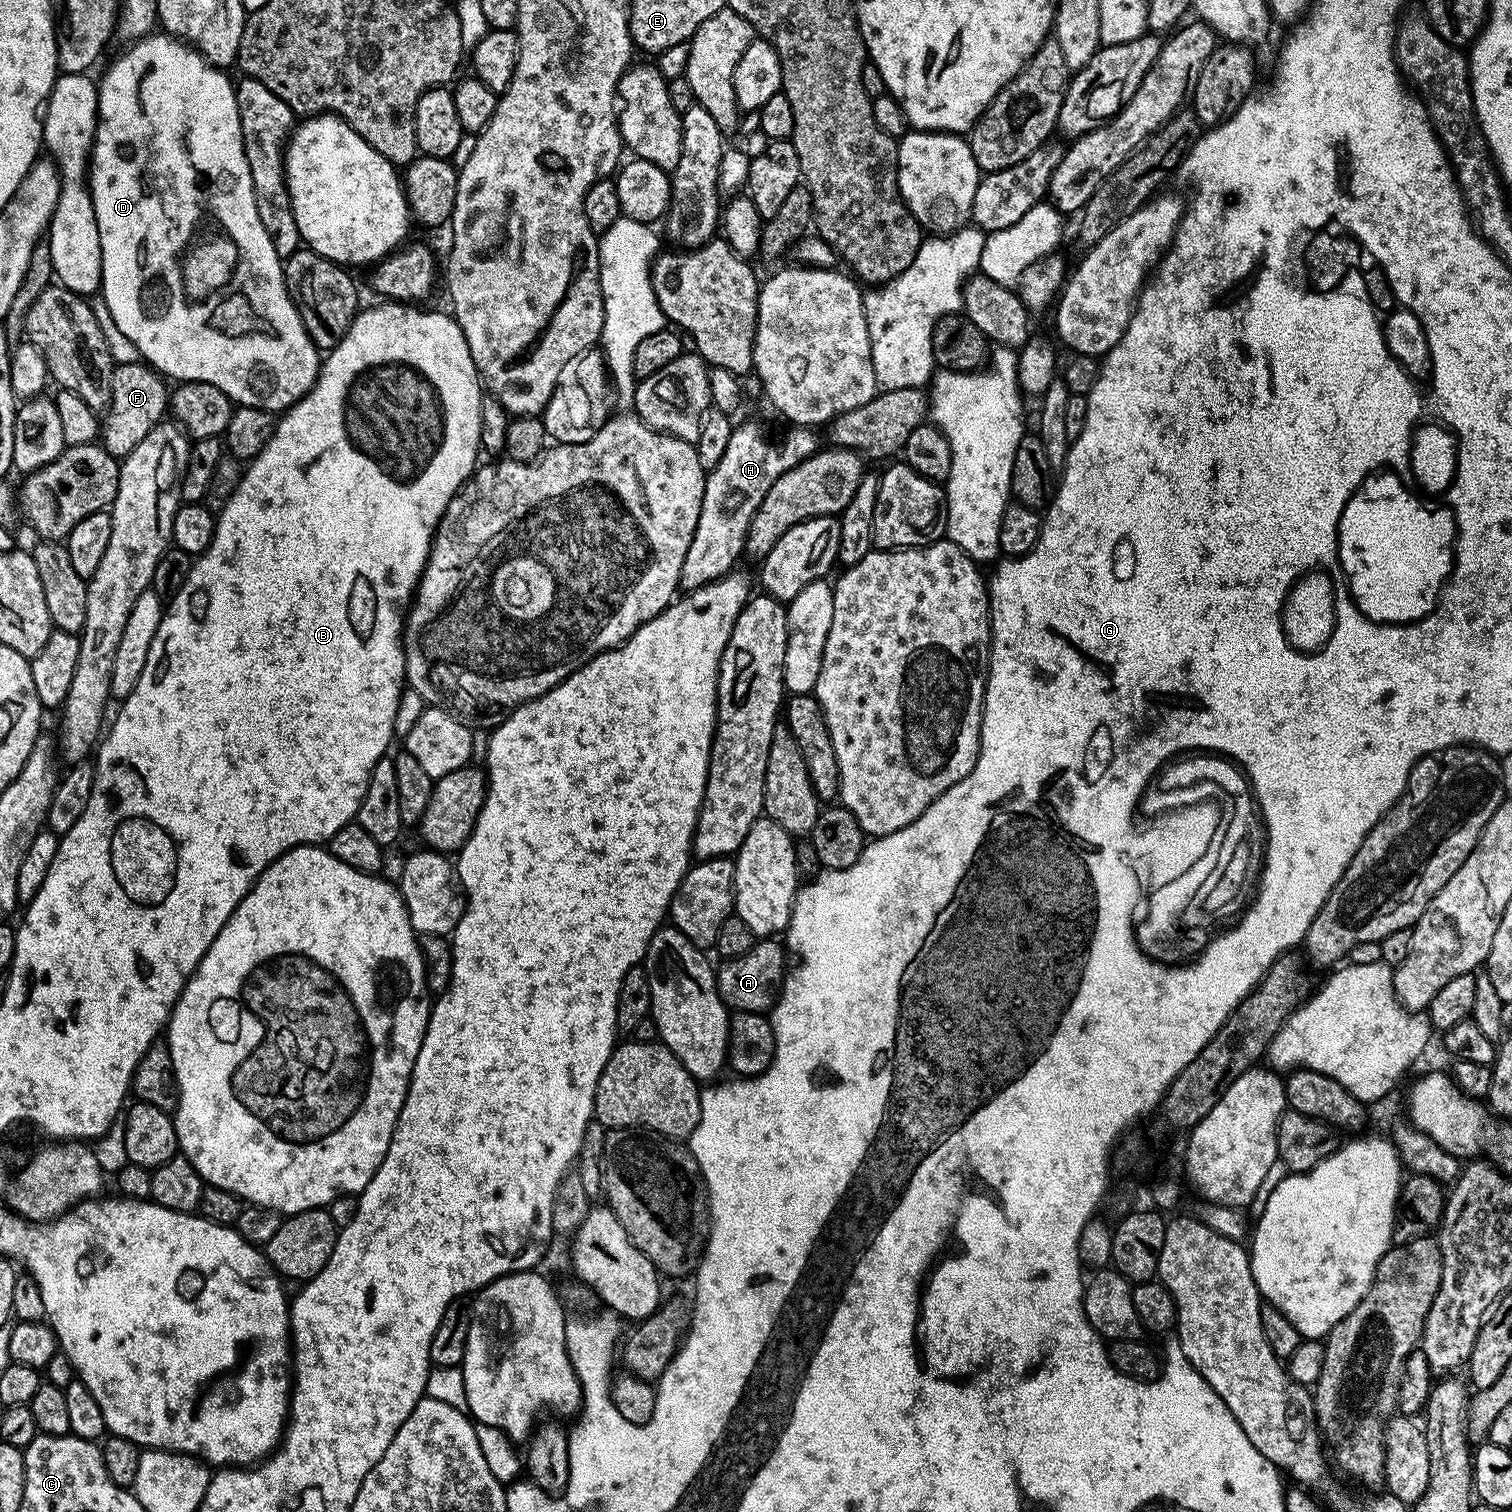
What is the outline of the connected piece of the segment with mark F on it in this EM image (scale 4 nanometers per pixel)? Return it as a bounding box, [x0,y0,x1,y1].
[102,363,170,458]

